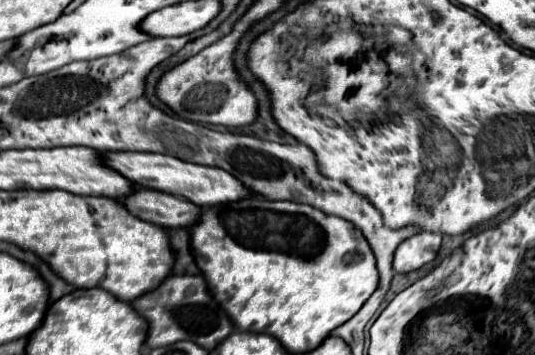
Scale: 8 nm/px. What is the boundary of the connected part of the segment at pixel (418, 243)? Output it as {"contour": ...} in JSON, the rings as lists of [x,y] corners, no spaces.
{"contour":[[[421,231],[399,243],[393,255],[393,269],[397,273],[409,273],[435,259],[441,245],[441,237],[431,231]]]}

